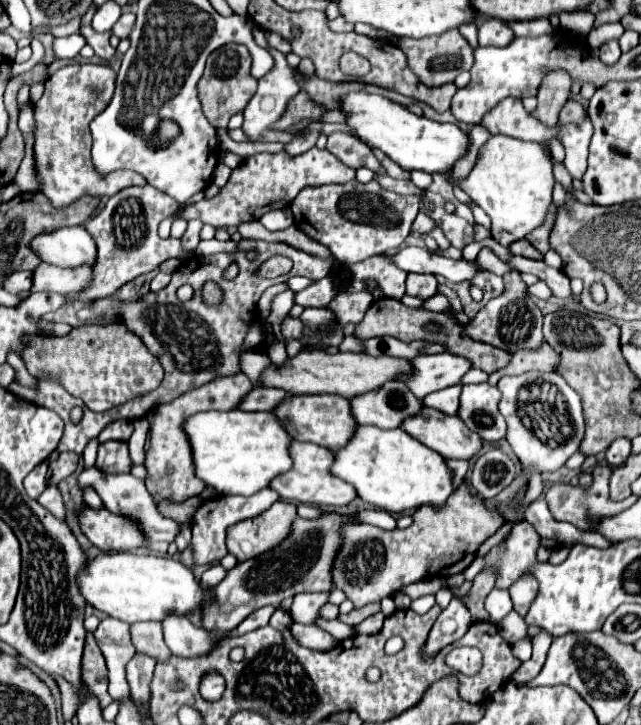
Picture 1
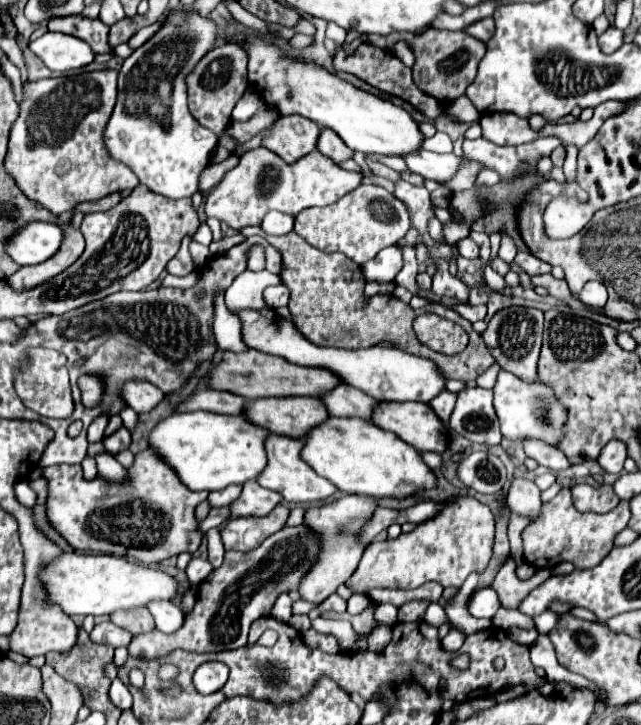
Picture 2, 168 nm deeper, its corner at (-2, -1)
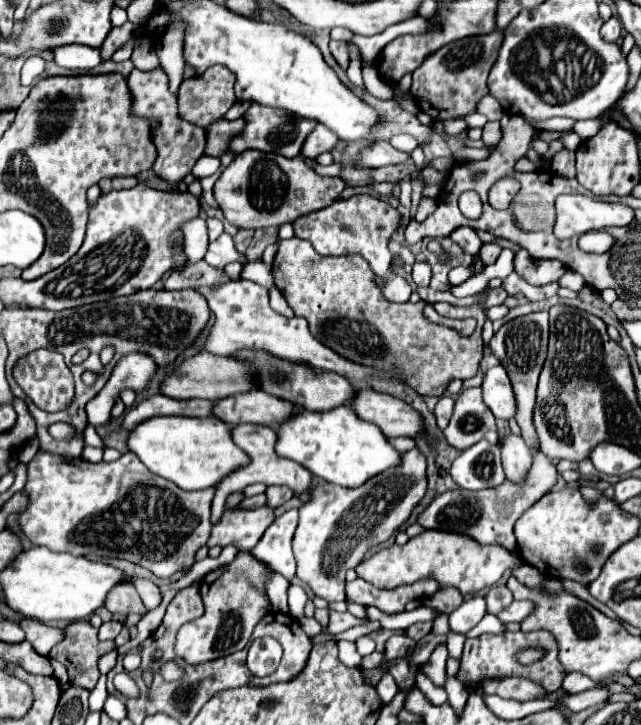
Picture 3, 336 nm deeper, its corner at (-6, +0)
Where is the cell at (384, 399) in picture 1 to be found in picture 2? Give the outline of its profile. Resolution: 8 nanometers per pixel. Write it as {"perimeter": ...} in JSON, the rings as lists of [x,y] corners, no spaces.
{"perimeter":[[[344,383],[340,387],[330,389],[320,399],[330,417],[360,417],[366,421],[370,421],[370,413],[376,405],[376,399]]]}

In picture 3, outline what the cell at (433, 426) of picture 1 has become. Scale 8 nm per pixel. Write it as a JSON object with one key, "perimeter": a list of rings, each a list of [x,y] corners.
{"perimeter":[[[360,390],[358,402],[354,402],[352,410],[366,422],[380,426],[380,430],[388,438],[416,438],[424,432],[424,420],[418,410],[410,404],[394,398],[392,394],[376,392],[376,390]]]}

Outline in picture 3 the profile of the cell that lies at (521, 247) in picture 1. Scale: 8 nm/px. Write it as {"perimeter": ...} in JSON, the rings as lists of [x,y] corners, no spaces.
{"perimeter":[[[524,248],[516,252],[514,270],[534,286],[542,286],[548,282],[556,282],[564,272],[564,264],[558,260],[534,260]]]}

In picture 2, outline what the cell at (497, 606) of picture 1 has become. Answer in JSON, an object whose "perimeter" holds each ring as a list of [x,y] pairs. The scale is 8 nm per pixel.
{"perimeter":[[[492,587],[480,589],[476,595],[472,595],[470,603],[468,603],[468,611],[472,617],[484,617],[484,619],[492,619],[494,613],[500,607],[500,599],[496,595],[496,591]]]}

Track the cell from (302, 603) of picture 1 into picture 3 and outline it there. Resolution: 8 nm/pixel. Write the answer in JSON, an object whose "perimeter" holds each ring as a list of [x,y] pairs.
{"perimeter":[[[410,450],[402,454],[402,466],[398,466],[398,470],[378,474],[378,478],[372,478],[366,486],[314,486],[310,500],[300,506],[300,524],[292,540],[298,566],[296,576],[310,586],[316,596],[328,602],[346,600],[346,570],[356,568],[372,546],[396,534],[412,508],[422,500],[426,484],[426,458],[420,450]]]}

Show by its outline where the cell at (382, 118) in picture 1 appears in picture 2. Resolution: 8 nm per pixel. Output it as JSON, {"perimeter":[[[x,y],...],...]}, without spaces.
{"perimeter":[[[236,33],[226,43],[240,45],[248,53],[248,81],[262,95],[264,103],[280,115],[300,115],[320,127],[332,129],[352,149],[362,153],[404,155],[420,151],[424,135],[408,111],[372,93],[356,89],[352,83],[336,77],[316,63],[298,61],[286,55],[280,47],[248,33]]]}

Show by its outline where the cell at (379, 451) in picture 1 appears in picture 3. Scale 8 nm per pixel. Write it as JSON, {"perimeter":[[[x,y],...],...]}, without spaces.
{"perimeter":[[[346,406],[328,410],[326,414],[298,410],[278,428],[276,452],[302,464],[314,476],[344,488],[358,488],[370,478],[402,464],[402,454],[386,440],[382,430],[370,422],[364,422],[352,408]]]}

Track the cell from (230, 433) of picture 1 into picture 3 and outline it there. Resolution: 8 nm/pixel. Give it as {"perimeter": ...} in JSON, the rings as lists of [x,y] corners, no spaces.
{"perimeter":[[[156,416],[152,420],[138,424],[130,432],[128,448],[130,448],[130,452],[138,454],[138,458],[146,464],[146,468],[150,468],[154,474],[174,482],[182,490],[202,490],[202,488],[216,486],[218,482],[222,482],[222,478],[232,474],[234,470],[240,470],[242,466],[250,464],[250,456],[244,450],[240,450],[240,446],[236,446],[236,442],[232,440],[232,428],[214,416],[210,416],[210,418]]]}

